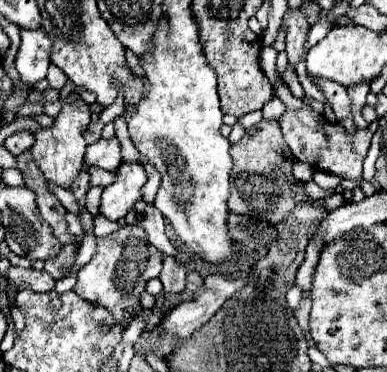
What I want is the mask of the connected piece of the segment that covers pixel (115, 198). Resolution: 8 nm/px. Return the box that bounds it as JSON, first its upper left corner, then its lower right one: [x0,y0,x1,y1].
[100,162,146,220]

